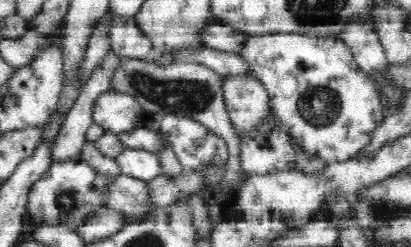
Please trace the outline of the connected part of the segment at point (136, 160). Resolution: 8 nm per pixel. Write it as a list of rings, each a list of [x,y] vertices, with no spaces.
[[[128,148],[124,154],[116,158],[120,168],[120,174],[130,175],[150,183],[158,175],[162,175],[162,161],[156,154],[144,150],[132,150]]]

